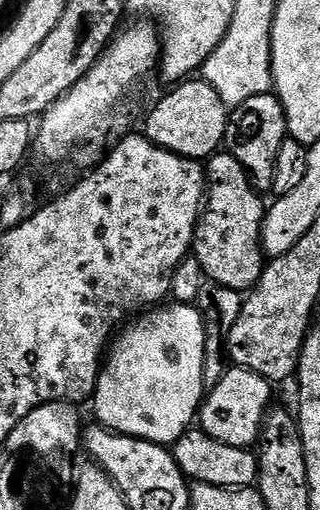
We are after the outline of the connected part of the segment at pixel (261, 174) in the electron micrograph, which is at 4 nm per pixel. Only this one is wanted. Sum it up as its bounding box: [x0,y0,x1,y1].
[223,93,289,193]

